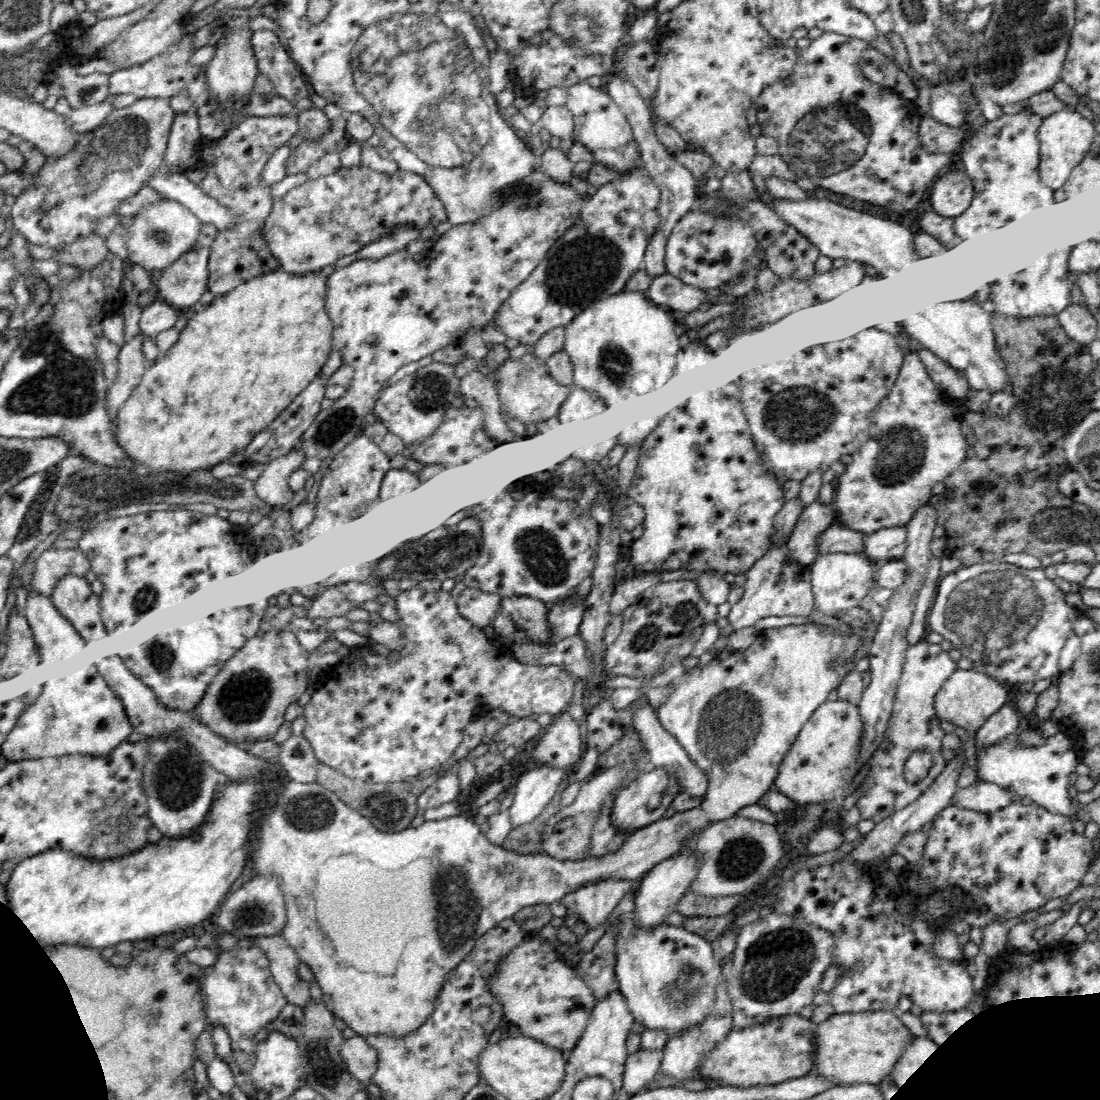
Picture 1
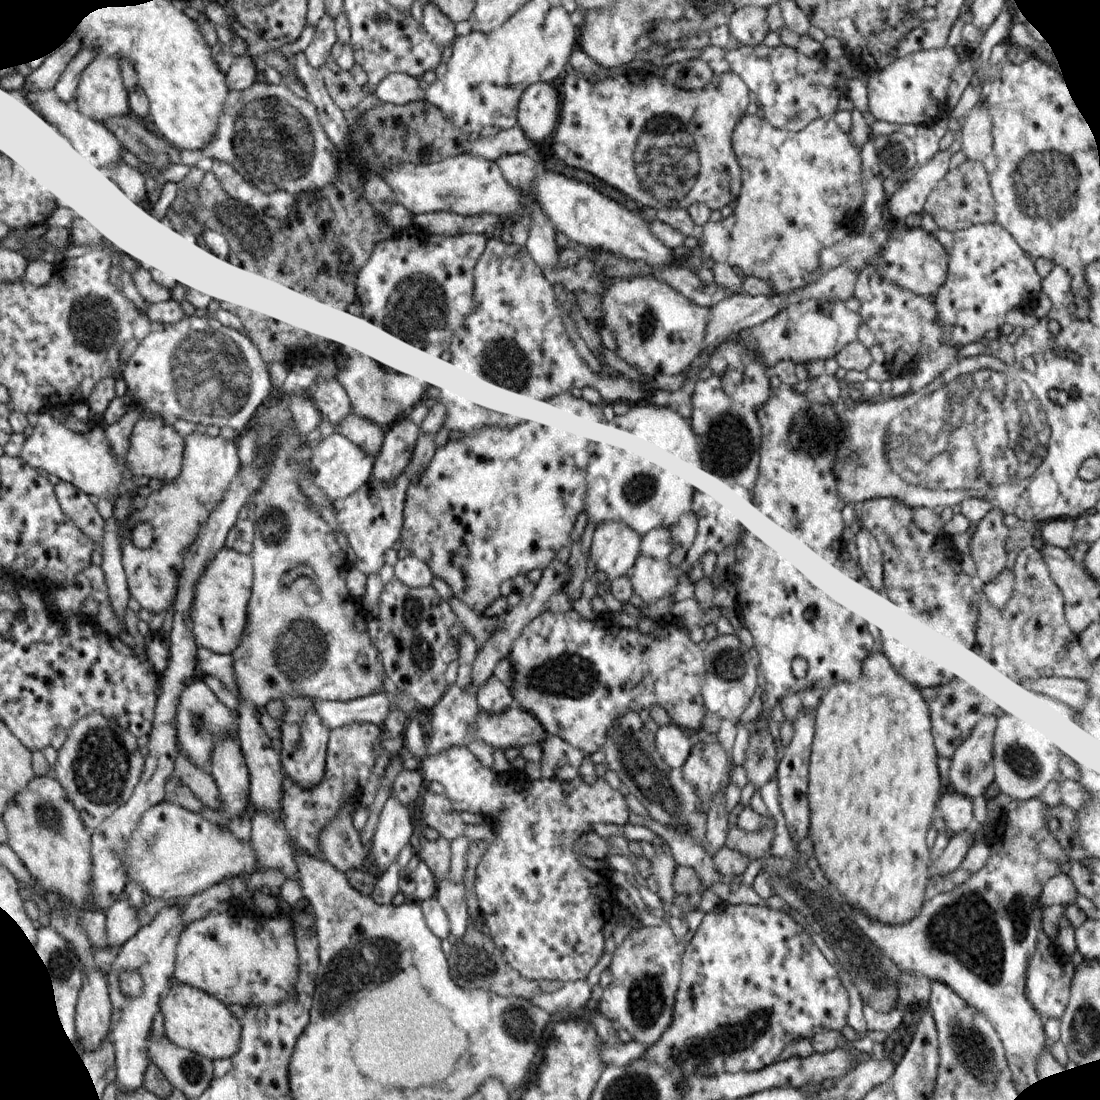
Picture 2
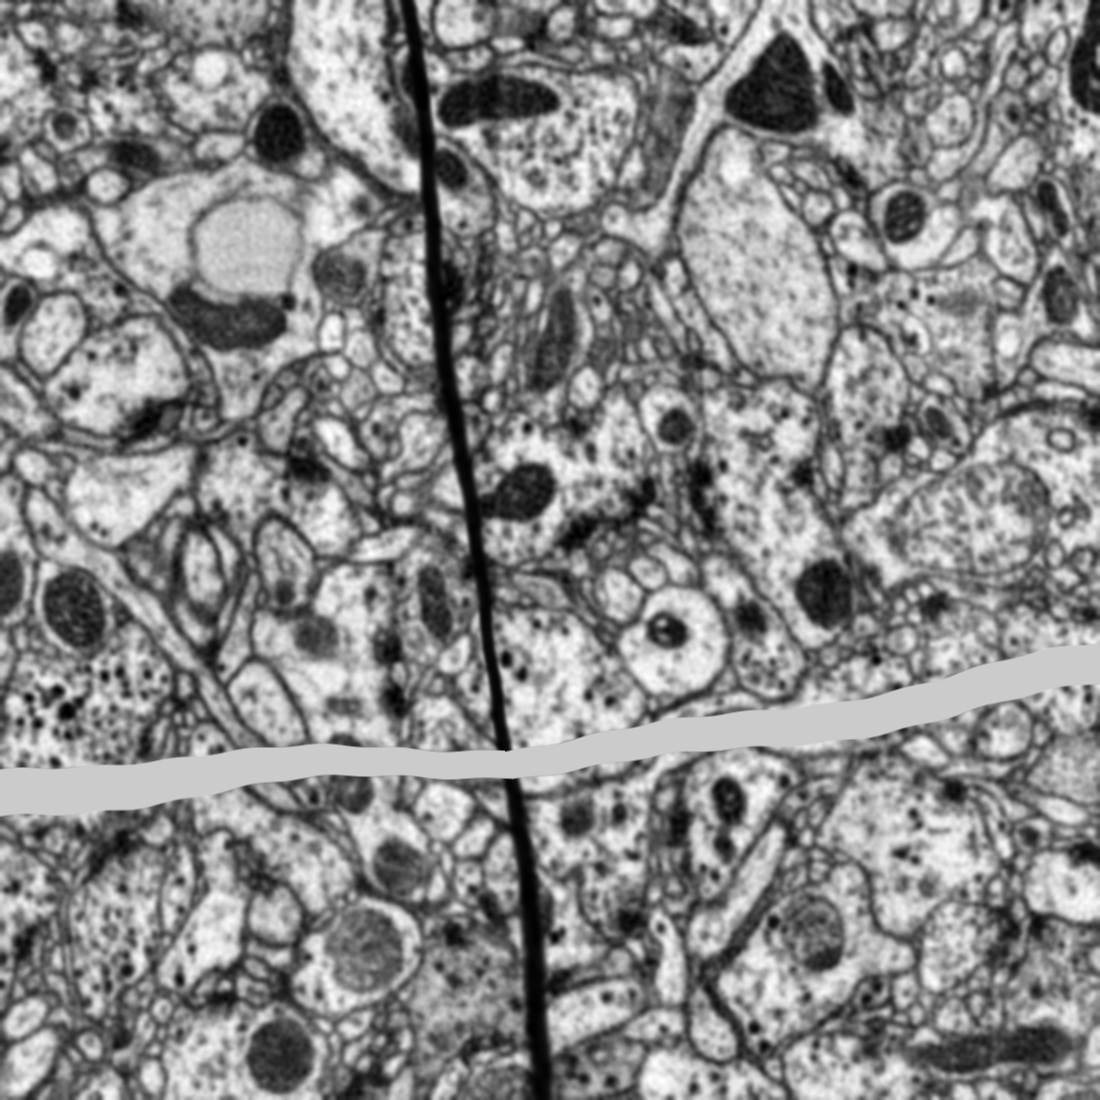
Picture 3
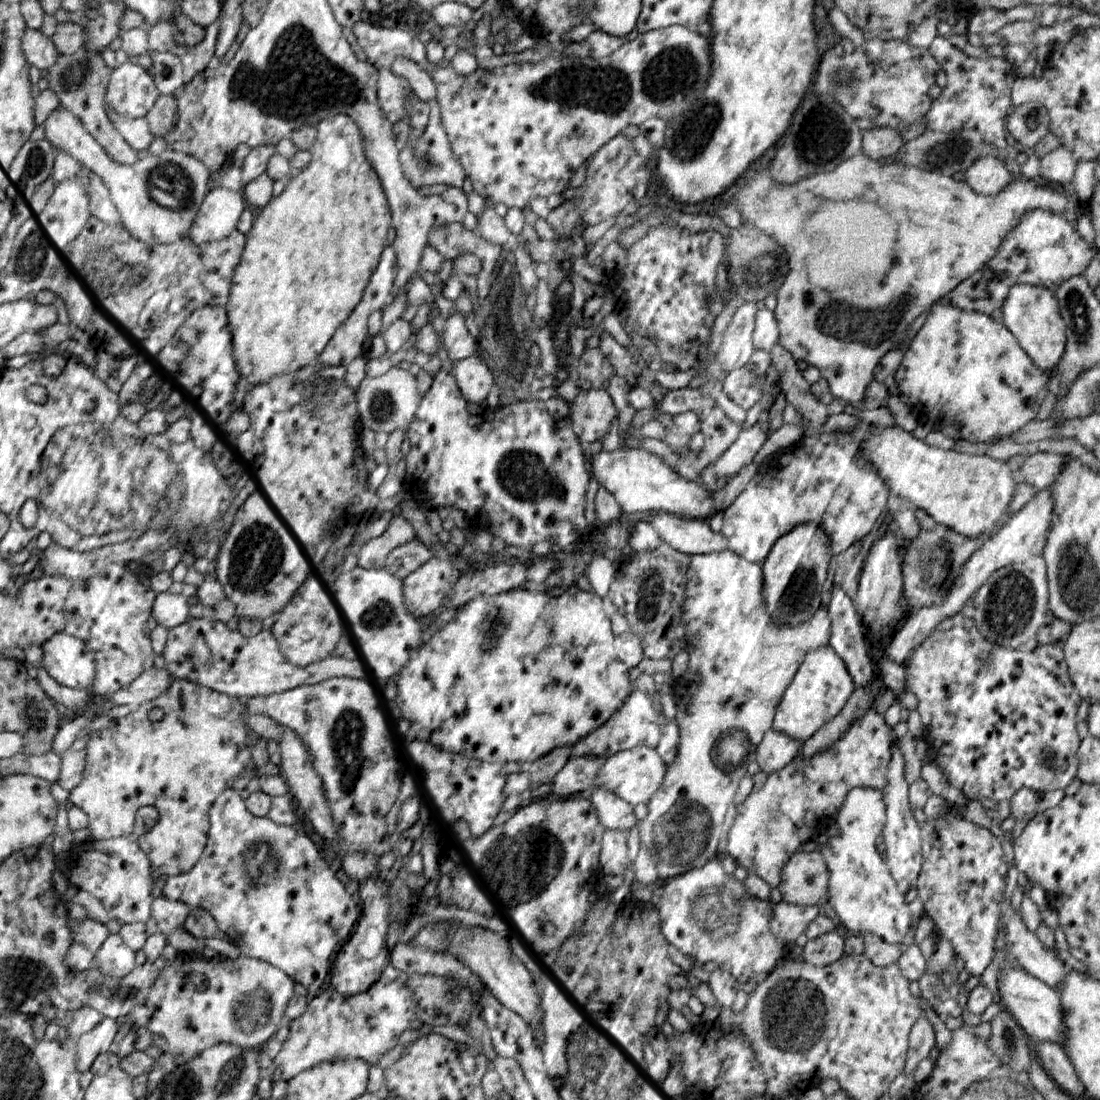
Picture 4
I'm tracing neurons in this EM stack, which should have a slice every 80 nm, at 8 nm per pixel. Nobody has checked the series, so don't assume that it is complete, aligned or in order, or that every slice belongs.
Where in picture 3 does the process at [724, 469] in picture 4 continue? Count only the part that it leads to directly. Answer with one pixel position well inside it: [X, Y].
[340, 445]

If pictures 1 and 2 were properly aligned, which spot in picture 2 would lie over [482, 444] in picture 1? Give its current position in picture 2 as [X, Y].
[646, 657]

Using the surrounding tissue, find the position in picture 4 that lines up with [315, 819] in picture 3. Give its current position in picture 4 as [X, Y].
[771, 782]

